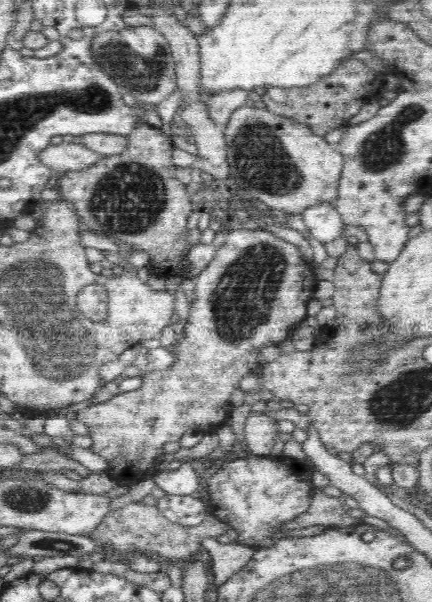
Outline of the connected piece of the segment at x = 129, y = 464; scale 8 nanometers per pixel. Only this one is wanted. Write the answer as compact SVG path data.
M231 229L226 230L225 244L216 250L216 256L211 260L211 263L203 270L194 280L194 299L190 302L189 312L187 315L187 326L184 326L185 336L181 338L181 342L175 348L175 362L165 369L157 370L147 367L147 370L142 374L142 385L139 389L120 392L114 397L101 404L92 404L76 414L77 420L80 420L89 428L91 432L91 440L93 444L90 449L98 454L99 457L106 460L108 466L106 473L119 485L132 485L139 480L147 479L147 474L151 474L151 470L157 464L157 458L163 454L163 446L167 442L178 442L183 434L195 431L202 433L214 432L226 420L229 412L229 399L232 394L239 388L239 381L243 376L256 372L254 365L253 352L267 345L277 345L279 342L287 339L289 336L289 326L301 323L307 315L307 304L309 300L314 298L314 290L317 284L317 277L313 272L309 262L301 258L299 248L295 244L291 244L266 229Z

